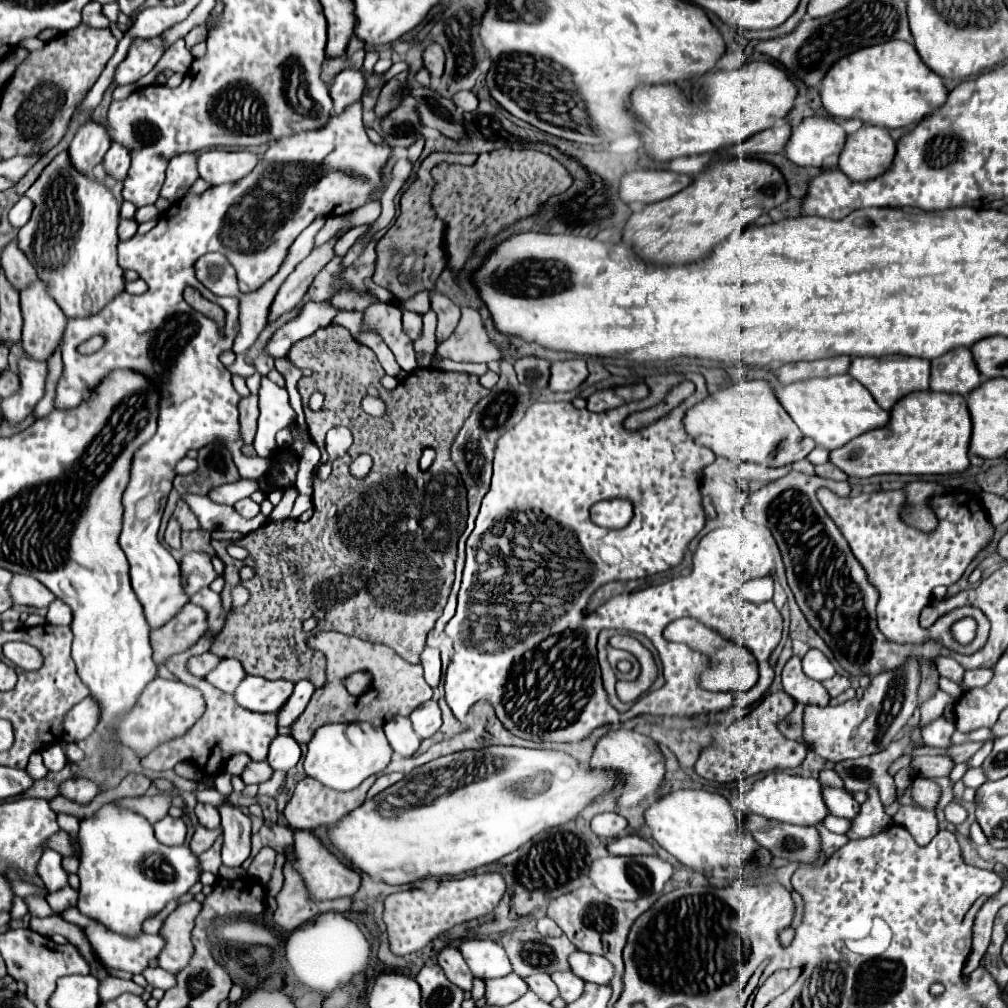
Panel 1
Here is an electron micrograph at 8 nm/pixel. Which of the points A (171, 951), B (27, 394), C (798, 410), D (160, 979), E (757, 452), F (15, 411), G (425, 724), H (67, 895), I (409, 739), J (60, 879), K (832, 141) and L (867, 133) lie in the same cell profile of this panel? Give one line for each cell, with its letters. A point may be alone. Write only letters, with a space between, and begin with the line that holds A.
A
B F
C
D
E
G
H
I
J
K
L

